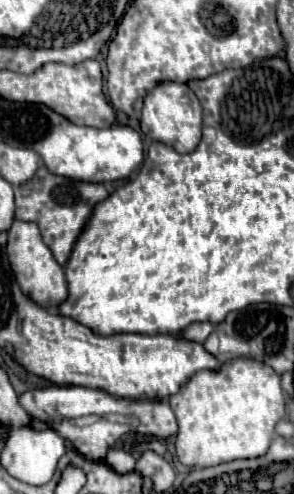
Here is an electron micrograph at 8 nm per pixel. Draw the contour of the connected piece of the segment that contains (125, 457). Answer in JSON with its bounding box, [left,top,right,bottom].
[105,450,135,474]

